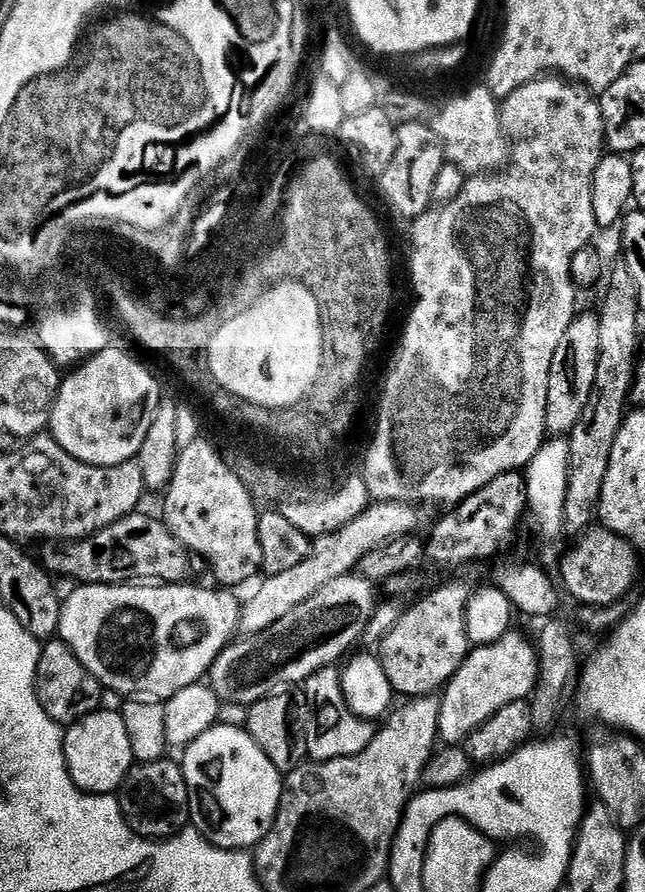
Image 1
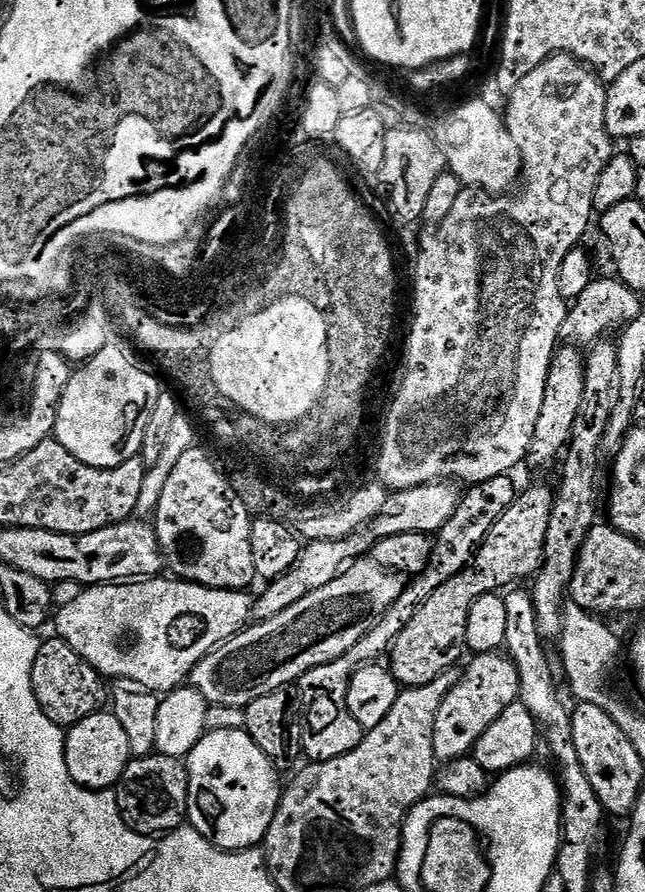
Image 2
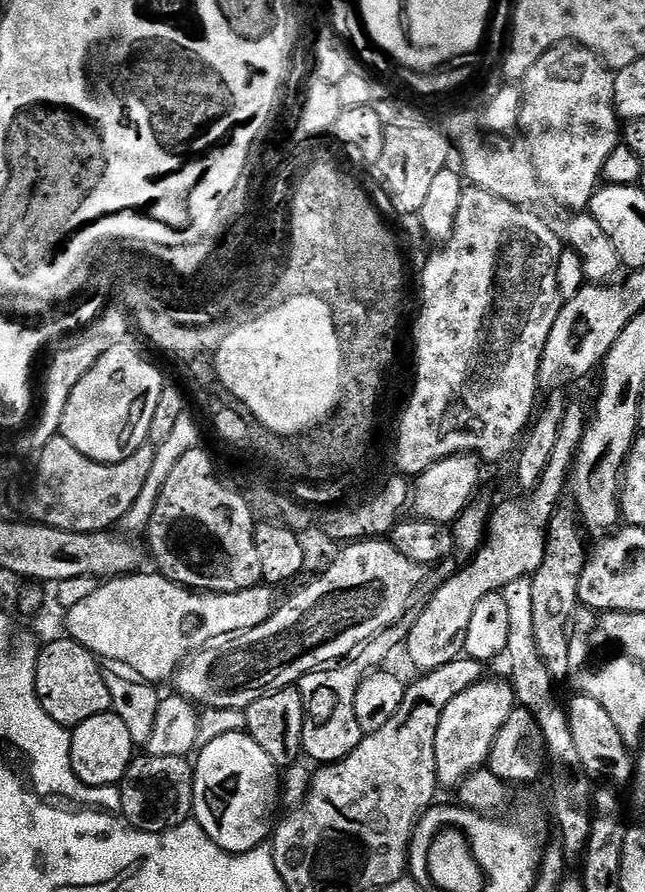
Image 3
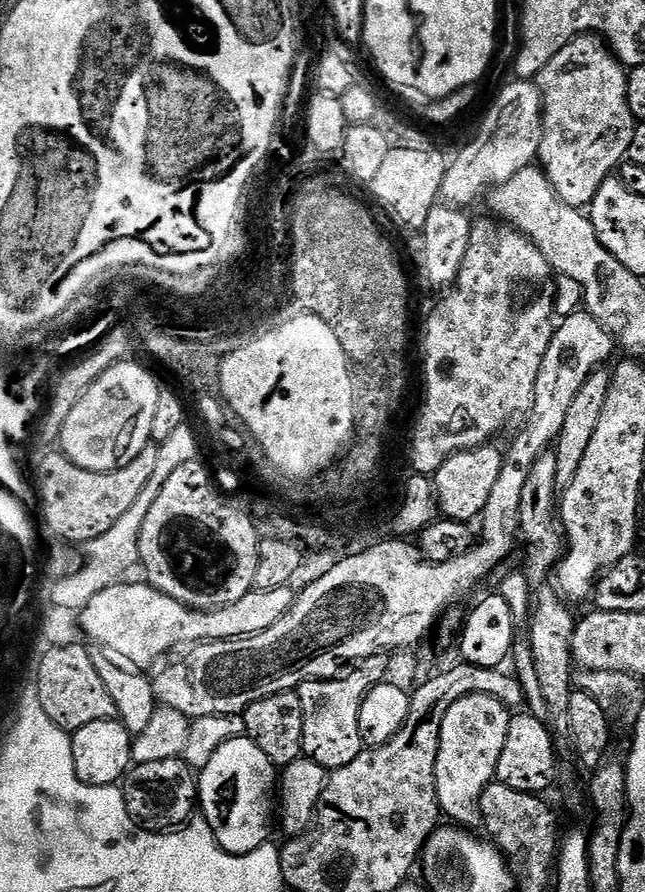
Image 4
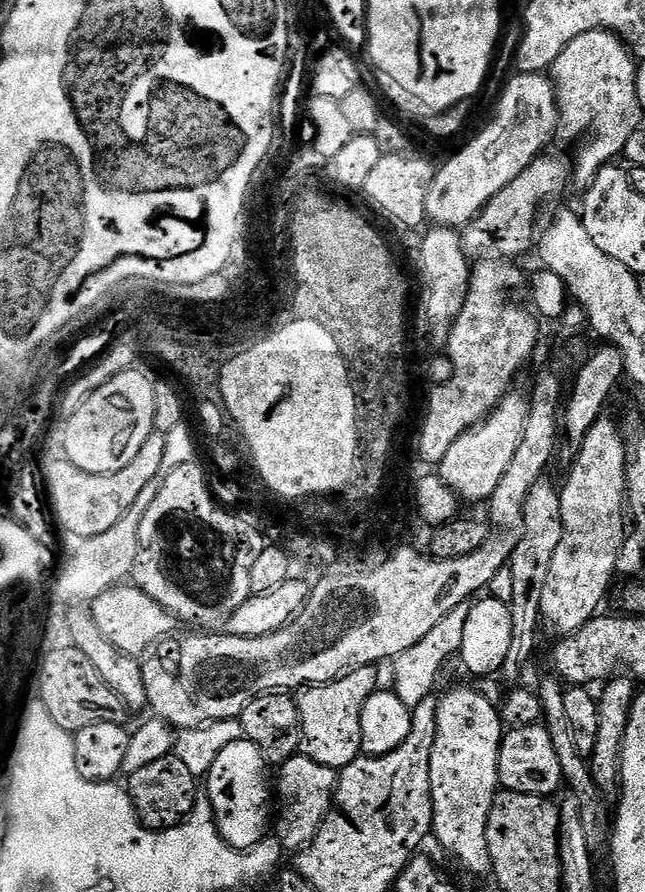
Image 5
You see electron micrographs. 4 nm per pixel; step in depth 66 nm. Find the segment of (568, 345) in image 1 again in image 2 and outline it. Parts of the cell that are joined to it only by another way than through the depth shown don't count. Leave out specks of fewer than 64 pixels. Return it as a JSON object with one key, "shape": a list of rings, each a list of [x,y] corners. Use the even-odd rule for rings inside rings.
{"shape":[[[576,346],[564,347],[557,347],[556,354],[552,357],[552,365],[546,378],[546,398],[542,402],[542,414],[538,414],[538,426],[534,426],[534,442],[528,451],[527,463],[536,468],[550,463],[556,455],[559,457],[567,449],[574,430],[574,418],[578,418],[578,406],[582,406],[582,390],[586,390],[585,353]]]}

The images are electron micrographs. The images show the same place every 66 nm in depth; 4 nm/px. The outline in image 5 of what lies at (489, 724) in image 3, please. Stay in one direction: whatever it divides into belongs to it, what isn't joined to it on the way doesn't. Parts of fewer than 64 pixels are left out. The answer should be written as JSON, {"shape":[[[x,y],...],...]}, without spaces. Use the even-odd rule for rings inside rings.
{"shape":[[[456,688],[445,694],[444,698],[440,698],[436,707],[436,737],[434,738],[434,750],[430,754],[430,790],[432,791],[432,805],[434,806],[434,814],[432,815],[432,830],[434,840],[437,840],[466,871],[472,876],[488,876],[492,870],[492,859],[490,858],[490,850],[486,842],[486,830],[488,829],[488,815],[490,814],[490,806],[500,788],[500,779],[498,778],[498,758],[500,757],[500,744],[504,740],[506,725],[500,718],[500,712],[495,704],[488,699],[483,691],[475,692],[472,688]]]}

